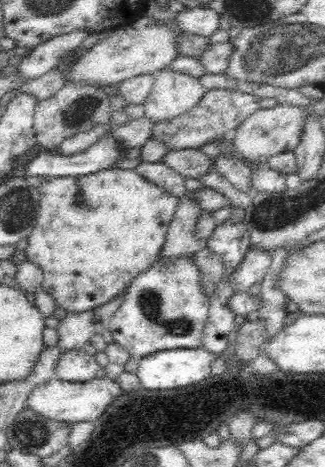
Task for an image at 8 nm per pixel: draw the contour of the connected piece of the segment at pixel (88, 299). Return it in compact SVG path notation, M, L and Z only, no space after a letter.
M105 169L105 171L97 171L93 175L83 175L77 177L49 177L46 182L42 181L38 187L40 198L40 210L36 216L35 227L31 231L31 235L27 237L29 245L25 247L27 259L31 263L36 263L43 274L42 288L55 300L56 307L62 307L68 313L77 313L81 311L89 311L94 307L99 307L108 301L111 301L119 292L127 289L132 279L139 273L144 272L151 267L153 263L157 263L156 259L160 256L160 251L165 245L165 237L169 231L169 222L175 215L180 198L167 193L161 187L157 187L141 175L135 172L135 169Z

